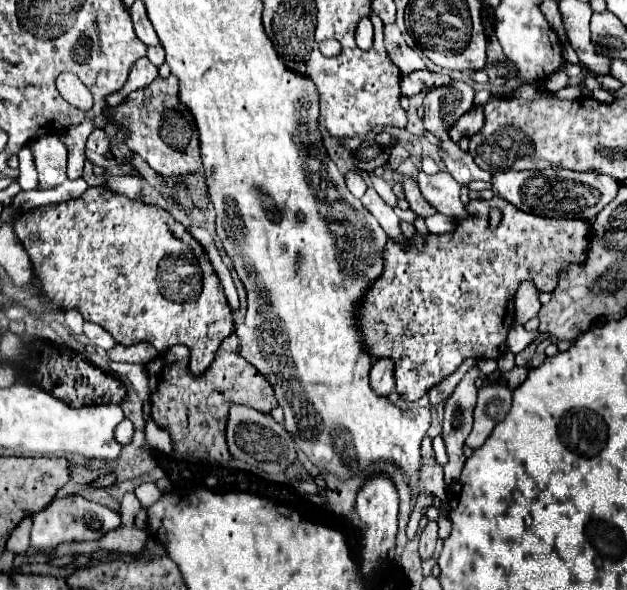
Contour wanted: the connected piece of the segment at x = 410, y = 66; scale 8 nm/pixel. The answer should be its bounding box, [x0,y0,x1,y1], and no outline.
[385,24,425,74]

